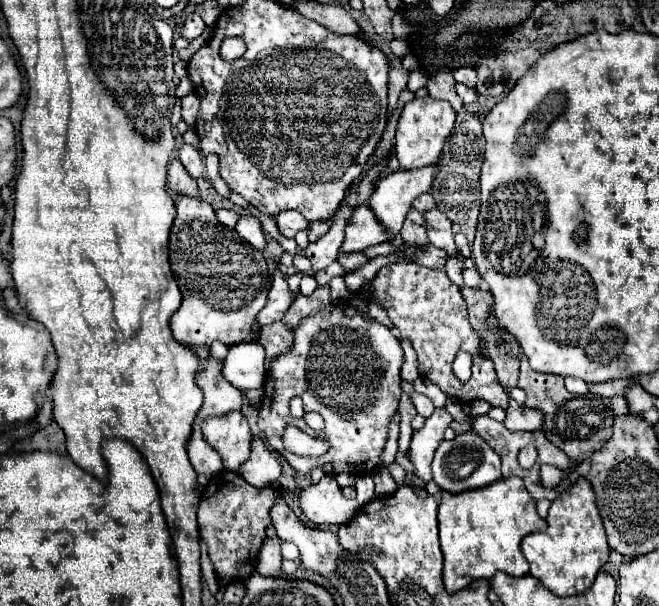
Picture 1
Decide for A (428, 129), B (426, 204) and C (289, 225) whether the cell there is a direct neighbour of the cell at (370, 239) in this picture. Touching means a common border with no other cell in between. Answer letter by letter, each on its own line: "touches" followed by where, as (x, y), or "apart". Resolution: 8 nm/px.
A: apart
B: apart
C: apart

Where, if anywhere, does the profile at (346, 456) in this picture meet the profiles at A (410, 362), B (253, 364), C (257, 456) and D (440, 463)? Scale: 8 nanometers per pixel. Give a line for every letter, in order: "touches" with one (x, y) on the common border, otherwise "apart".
A: touches (402, 359)
B: touches (265, 379)
C: touches (267, 444)
D: apart

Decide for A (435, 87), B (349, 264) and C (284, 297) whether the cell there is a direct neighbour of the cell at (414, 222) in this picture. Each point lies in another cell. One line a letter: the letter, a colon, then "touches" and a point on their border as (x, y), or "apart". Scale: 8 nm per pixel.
A: apart
B: apart
C: apart

